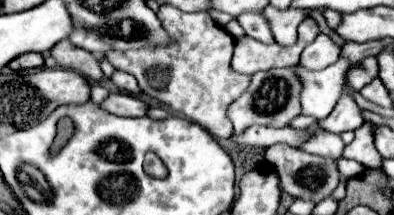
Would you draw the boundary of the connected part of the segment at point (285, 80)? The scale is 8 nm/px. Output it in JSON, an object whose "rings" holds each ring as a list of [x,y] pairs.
{"rings":[[[274,68],[274,70],[266,70],[266,72],[256,72],[256,76],[252,76],[246,92],[228,106],[226,114],[228,114],[236,134],[244,132],[252,124],[284,128],[290,124],[290,120],[300,116],[300,80],[292,68]]]}

